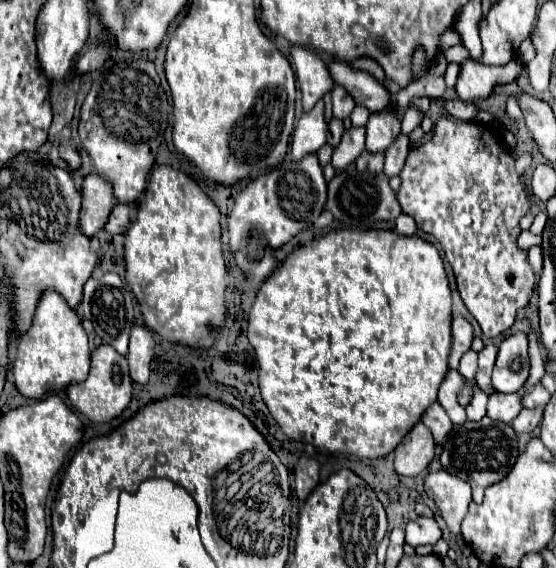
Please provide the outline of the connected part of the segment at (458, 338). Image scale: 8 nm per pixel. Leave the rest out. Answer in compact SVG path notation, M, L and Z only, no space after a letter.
M455 317L451 329L453 329L453 343L451 343L451 353L449 353L449 367L457 369L461 355L471 347L473 327L471 327L471 323L467 319Z

